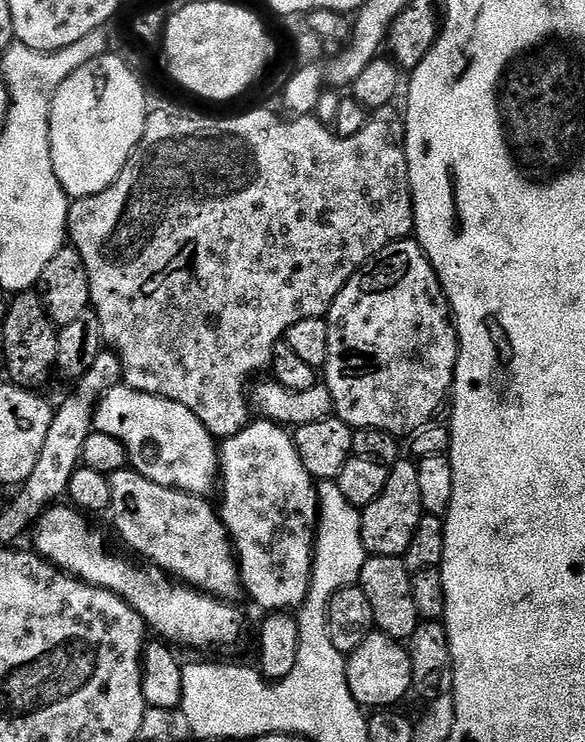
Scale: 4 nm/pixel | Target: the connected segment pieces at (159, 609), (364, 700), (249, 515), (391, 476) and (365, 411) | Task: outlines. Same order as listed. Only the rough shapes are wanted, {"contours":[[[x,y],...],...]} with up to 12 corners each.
{"contours":[[[75,507],[34,525],[35,551],[121,596],[169,645],[240,636],[231,603],[131,568]],[[379,630],[347,657],[361,709],[412,692],[407,647]],[[287,427],[219,445],[240,583],[299,609],[320,498]],[[417,461],[388,468],[362,510],[369,556],[404,557],[424,517]],[[415,239],[346,282],[322,383],[354,430],[433,423],[460,342]]]}

